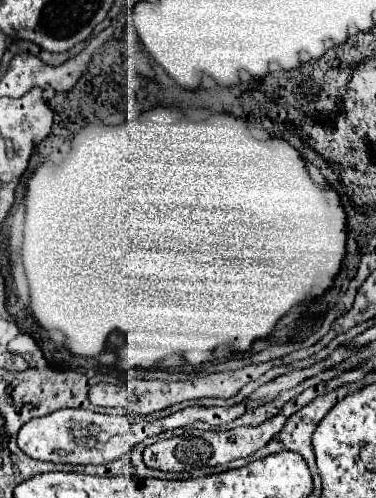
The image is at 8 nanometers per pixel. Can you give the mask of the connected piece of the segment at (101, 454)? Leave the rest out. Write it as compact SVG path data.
M55 410L47 416L29 420L17 438L19 448L35 458L61 464L105 464L123 456L127 450L117 450L117 444L133 448L133 424L125 416L107 416L89 410Z

